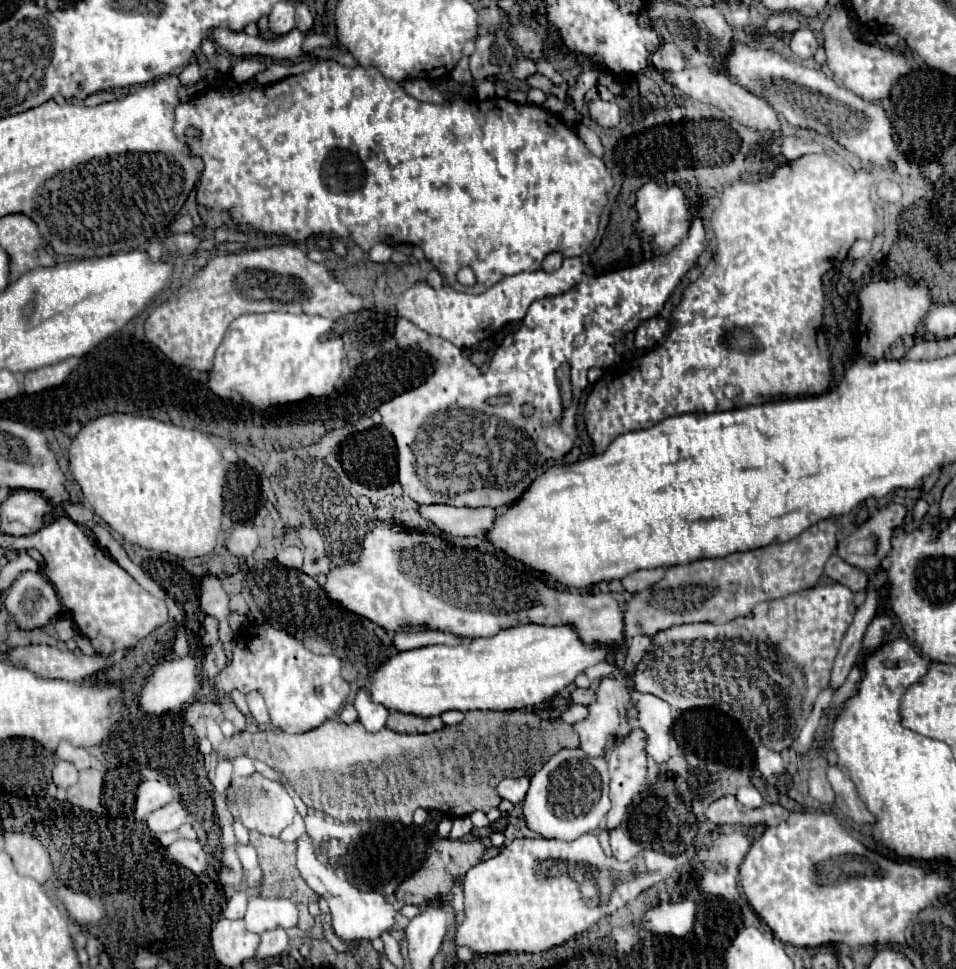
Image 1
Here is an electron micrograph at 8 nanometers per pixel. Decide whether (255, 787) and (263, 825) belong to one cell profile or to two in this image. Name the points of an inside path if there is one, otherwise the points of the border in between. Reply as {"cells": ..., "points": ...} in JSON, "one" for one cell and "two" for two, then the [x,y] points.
{"cells":"one","points":[[257,806]]}

